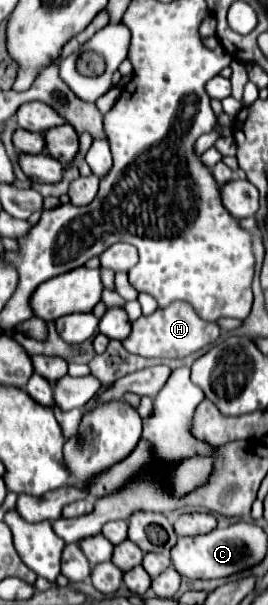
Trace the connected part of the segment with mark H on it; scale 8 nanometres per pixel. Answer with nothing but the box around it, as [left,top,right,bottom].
[123,304,221,358]

